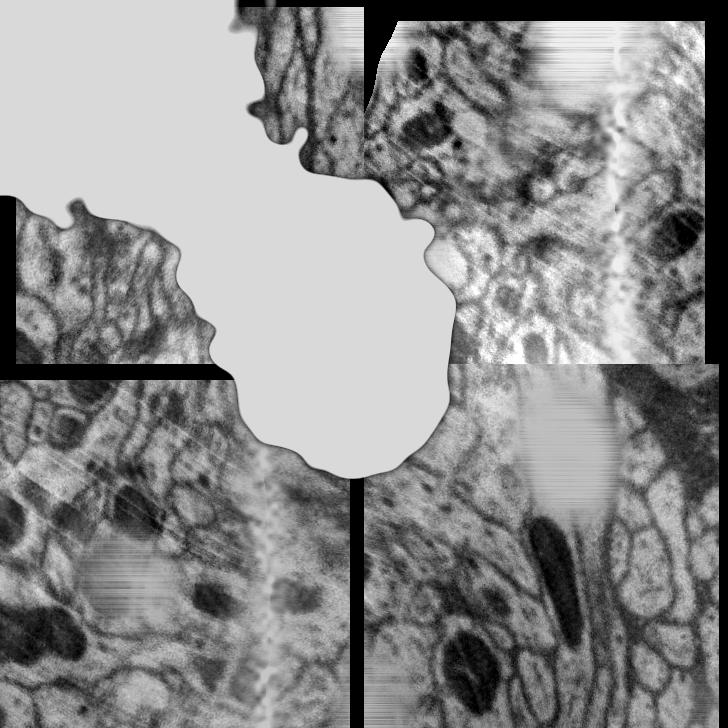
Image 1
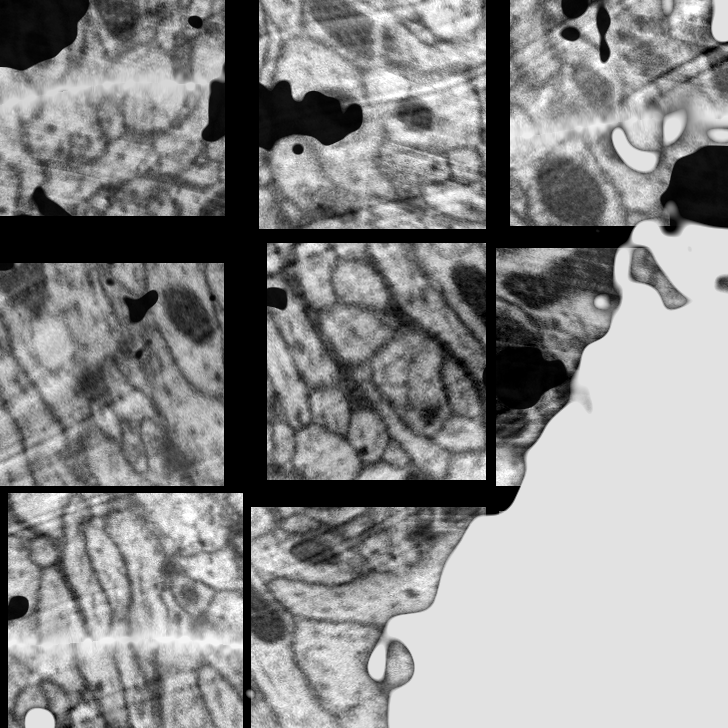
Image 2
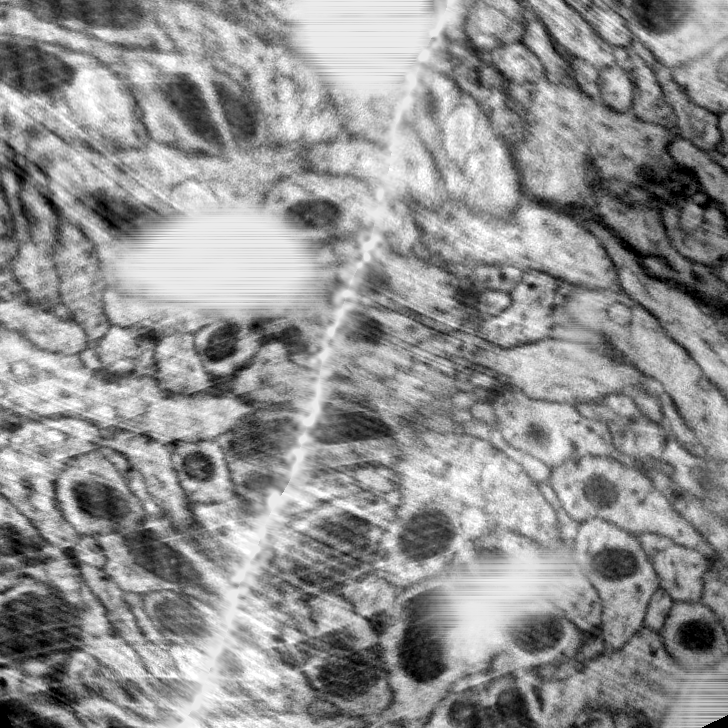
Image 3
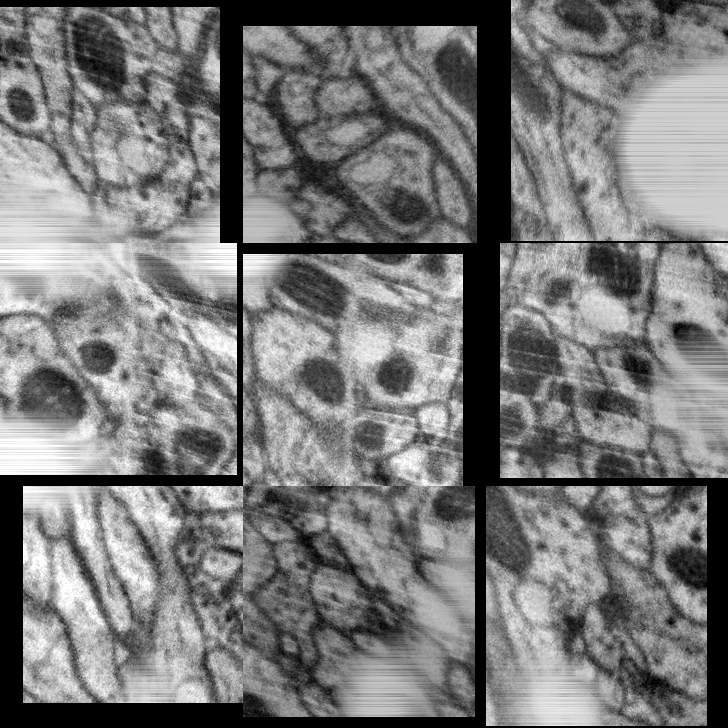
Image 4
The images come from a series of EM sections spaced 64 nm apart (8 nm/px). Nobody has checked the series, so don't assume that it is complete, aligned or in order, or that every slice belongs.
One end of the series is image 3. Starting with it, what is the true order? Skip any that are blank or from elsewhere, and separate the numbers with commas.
3, 4, 2, 1

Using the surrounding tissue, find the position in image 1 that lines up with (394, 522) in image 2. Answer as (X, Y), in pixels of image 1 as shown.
(417, 585)

